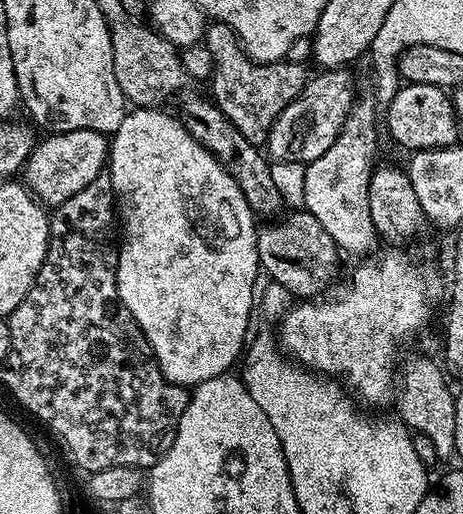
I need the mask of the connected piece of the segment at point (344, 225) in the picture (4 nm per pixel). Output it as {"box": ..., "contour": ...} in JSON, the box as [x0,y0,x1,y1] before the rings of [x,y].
{"box":[304,92,381,257],"contour":[[[360,92],[352,109],[348,111],[348,117],[334,144],[305,167],[304,208],[331,234],[338,250],[347,251],[351,255],[357,255],[356,257],[374,252],[381,239],[371,218],[371,205],[368,200],[370,177],[377,165],[375,155],[379,141],[379,107],[377,111],[376,106],[378,107],[378,104],[372,92]]]}

